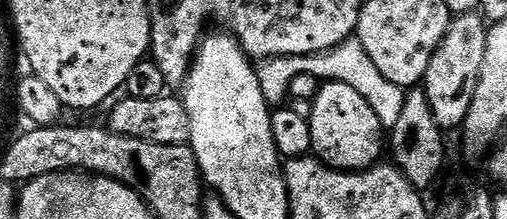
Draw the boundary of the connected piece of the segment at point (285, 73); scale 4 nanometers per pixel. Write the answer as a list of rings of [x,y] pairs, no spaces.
[[[357,39],[342,41],[340,45],[329,53],[315,53],[311,57],[272,57],[269,61],[264,61],[258,66],[259,82],[261,83],[261,95],[265,95],[268,106],[279,107],[284,104],[283,100],[288,100],[291,81],[297,75],[311,75],[318,78],[320,82],[340,81],[353,91],[361,94],[361,99],[377,111],[377,119],[381,119],[384,130],[390,131],[393,123],[397,123],[401,116],[401,107],[405,107],[407,93],[397,83],[389,83],[381,71],[377,71],[377,66],[373,59],[365,52],[365,47]]]

